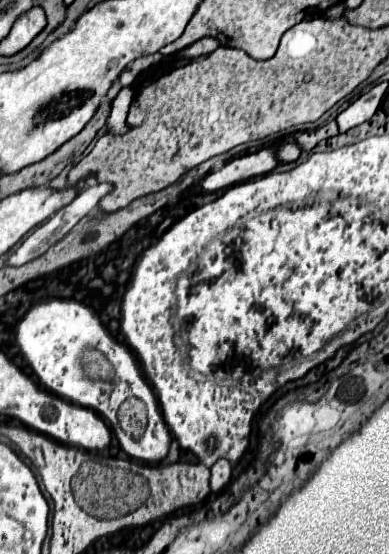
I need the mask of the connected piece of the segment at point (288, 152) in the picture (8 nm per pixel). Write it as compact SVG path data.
M286 138L278 150L280 162L294 162L298 156L300 156L300 146L292 138Z

